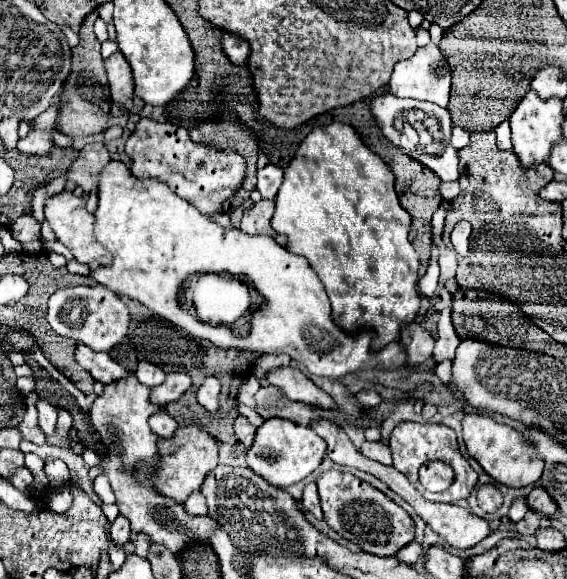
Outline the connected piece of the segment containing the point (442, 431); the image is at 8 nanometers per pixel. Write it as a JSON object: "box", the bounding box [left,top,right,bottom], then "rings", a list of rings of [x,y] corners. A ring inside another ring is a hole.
{"box":[390,422,478,502],"rings":[[[402,422],[398,424],[392,434],[390,434],[390,450],[392,450],[392,458],[394,458],[394,468],[400,470],[412,484],[414,488],[430,502],[458,502],[458,500],[466,500],[472,492],[472,488],[478,482],[478,474],[472,470],[472,466],[466,462],[466,458],[460,454],[458,448],[458,440],[452,428],[444,426],[444,424],[418,424],[418,422]],[[428,460],[440,460],[452,466],[456,478],[450,484],[448,490],[440,492],[440,494],[432,494],[428,490],[424,490],[418,482],[418,468],[428,462]]]}

